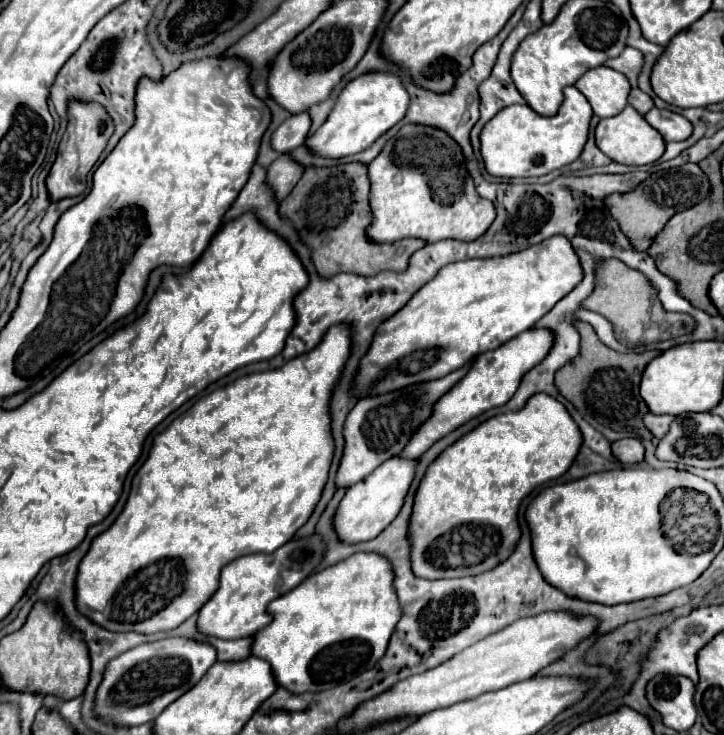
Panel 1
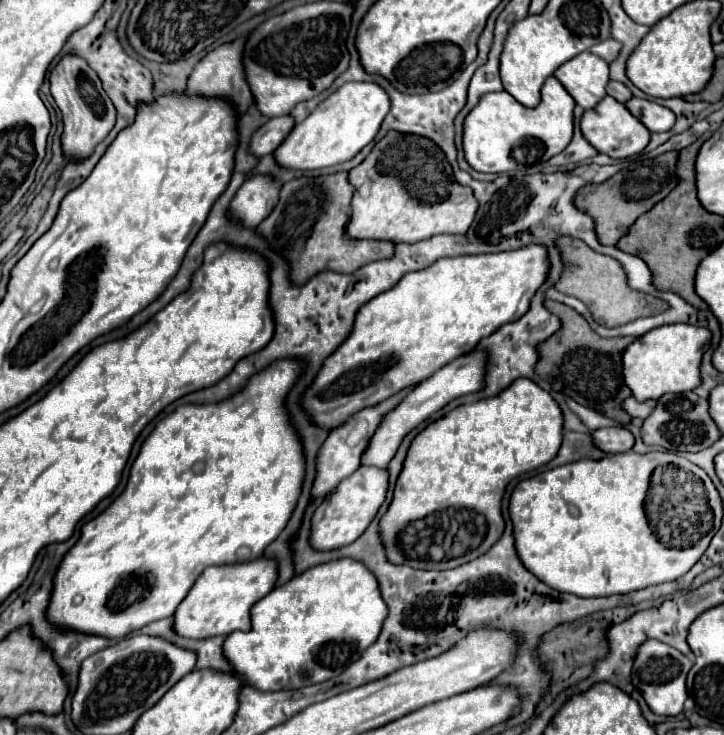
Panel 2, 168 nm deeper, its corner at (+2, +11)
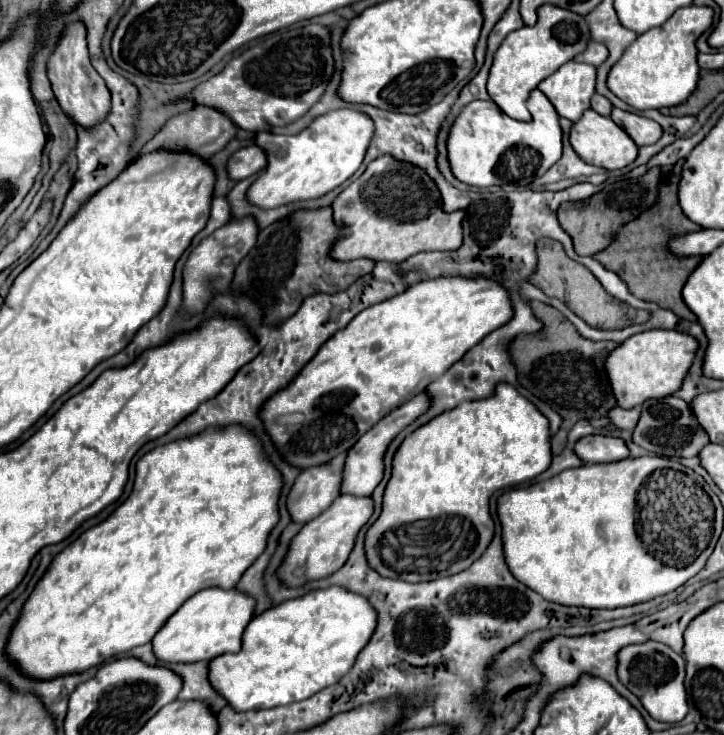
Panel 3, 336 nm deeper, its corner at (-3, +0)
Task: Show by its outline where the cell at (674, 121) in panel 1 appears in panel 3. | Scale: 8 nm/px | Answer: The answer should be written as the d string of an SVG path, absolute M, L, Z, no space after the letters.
M614 108L610 116L614 116L614 120L618 120L618 126L622 126L634 138L634 142L638 146L656 144L662 138L662 126L646 116L618 110L618 108Z

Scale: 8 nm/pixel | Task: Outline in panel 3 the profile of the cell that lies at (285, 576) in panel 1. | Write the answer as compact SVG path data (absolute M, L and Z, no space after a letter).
M206 588L186 600L186 604L170 616L166 628L154 636L154 654L164 662L198 662L212 660L226 652L238 652L242 648L242 634L252 620L254 610L256 600L238 588Z

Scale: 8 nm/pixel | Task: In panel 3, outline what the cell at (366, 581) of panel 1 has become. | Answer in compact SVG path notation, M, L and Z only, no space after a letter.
M340 586L312 590L254 616L242 636L242 650L210 662L210 682L238 712L306 700L350 672L376 624L378 612L364 596Z

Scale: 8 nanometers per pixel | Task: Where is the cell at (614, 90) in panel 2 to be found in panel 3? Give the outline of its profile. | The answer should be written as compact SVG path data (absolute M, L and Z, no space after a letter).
M594 94L594 104L592 104L592 108L596 110L596 112L600 112L600 114L604 114L604 116L610 116L610 112L612 112L612 102L606 98L606 96L600 96L600 94Z

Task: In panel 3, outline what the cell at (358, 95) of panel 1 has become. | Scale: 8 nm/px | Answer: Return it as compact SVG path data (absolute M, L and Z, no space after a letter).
M340 108L318 116L296 136L260 132L256 134L256 144L266 150L268 166L250 186L248 200L262 208L276 208L286 202L324 196L360 168L372 138L374 120L368 114L350 108Z

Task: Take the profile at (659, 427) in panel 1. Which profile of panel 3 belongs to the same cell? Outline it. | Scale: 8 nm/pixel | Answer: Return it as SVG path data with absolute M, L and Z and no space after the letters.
M616 406L616 408L612 408L612 410L608 412L608 416L610 416L612 424L618 426L620 430L634 430L634 426L638 424L640 412L642 412L642 406L632 408L632 410L624 410L624 408Z

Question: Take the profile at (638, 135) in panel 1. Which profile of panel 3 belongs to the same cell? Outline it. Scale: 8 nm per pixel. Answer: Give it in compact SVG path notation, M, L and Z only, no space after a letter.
M586 110L582 120L578 120L572 126L570 144L578 152L578 156L582 156L582 160L586 160L592 166L606 168L606 170L620 170L620 168L632 164L638 156L636 142L630 136L626 136L626 132L610 116L602 116L594 110Z

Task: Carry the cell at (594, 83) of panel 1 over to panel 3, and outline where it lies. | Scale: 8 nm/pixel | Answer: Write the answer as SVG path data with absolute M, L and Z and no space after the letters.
M584 62L564 64L554 76L542 80L538 88L558 108L560 116L576 122L590 108L596 92L596 68Z

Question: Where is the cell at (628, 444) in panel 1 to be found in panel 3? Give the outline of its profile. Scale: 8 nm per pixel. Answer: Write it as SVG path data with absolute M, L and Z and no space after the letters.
M586 436L576 442L574 452L584 460L584 464L618 462L630 456L626 442L614 436Z

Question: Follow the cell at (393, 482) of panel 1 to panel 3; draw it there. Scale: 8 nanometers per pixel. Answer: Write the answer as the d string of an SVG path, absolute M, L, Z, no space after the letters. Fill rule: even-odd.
M354 494L338 496L338 500L334 500L334 504L326 512L322 512L322 516L310 520L294 536L294 540L290 544L290 552L288 552L282 568L278 570L278 578L286 586L302 586L306 580L330 576L332 572L342 568L342 564L346 564L346 560L354 548L360 528L372 518L372 514L374 514L372 496L354 496ZM298 568L306 568L302 576L294 576L294 572Z

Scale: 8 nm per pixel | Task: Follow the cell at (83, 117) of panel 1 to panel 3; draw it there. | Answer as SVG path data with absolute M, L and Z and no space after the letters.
M70 24L56 46L56 52L48 60L48 78L52 82L54 96L64 110L64 114L82 128L94 128L96 124L104 122L110 114L110 92L104 80L90 64L90 54L86 48L86 30L82 24Z

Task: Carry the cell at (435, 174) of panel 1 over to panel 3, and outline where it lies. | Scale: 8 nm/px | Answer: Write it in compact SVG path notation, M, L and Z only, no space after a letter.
M390 154L368 164L366 172L342 190L332 202L334 220L350 232L348 240L338 240L334 258L372 258L376 262L402 262L414 254L430 250L456 250L462 246L464 210L444 212L442 196L434 180L422 168L398 160Z

